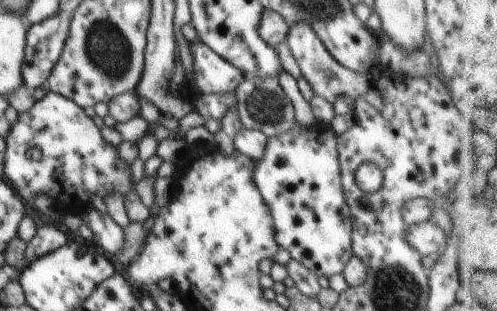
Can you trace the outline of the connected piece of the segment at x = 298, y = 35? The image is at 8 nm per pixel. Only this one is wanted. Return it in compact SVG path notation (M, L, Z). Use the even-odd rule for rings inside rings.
M297 24L289 27L285 34L284 41L289 46L293 57L299 64L302 77L305 78L312 87L315 96L324 97L329 103L334 103L339 96L347 95L351 99L357 99L370 88L369 74L357 73L345 66L342 66L323 45L319 36L307 24Z

